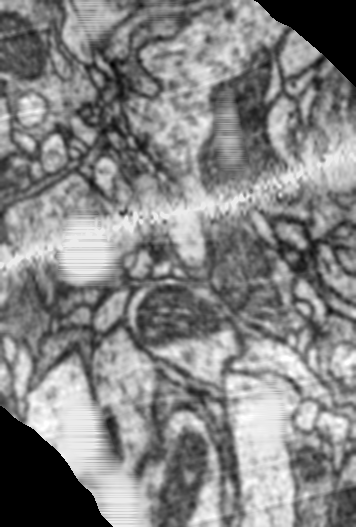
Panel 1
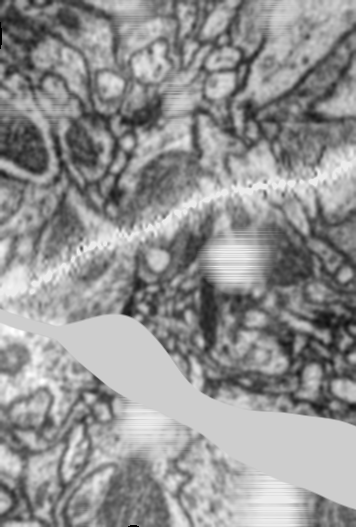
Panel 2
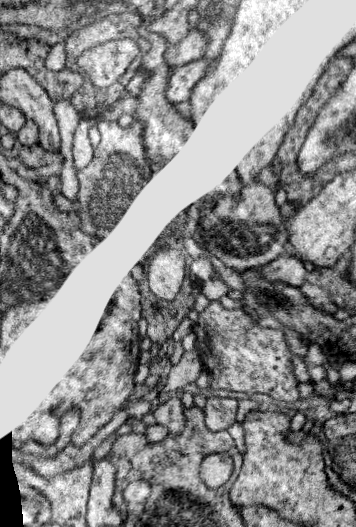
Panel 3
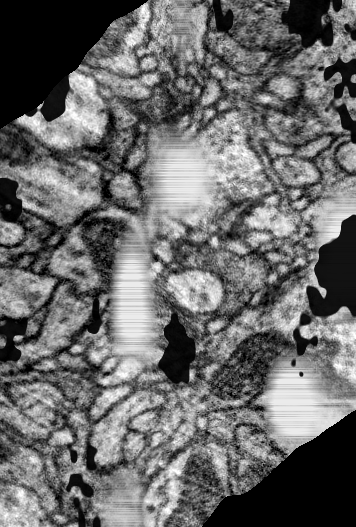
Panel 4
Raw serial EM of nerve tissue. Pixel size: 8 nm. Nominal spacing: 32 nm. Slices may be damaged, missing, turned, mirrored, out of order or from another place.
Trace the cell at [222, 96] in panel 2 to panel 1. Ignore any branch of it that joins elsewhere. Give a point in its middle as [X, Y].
[289, 396]

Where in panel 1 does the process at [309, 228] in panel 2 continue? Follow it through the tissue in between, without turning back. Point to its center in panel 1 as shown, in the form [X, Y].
[111, 310]

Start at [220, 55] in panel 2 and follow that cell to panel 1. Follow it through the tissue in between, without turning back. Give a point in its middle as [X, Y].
[303, 419]

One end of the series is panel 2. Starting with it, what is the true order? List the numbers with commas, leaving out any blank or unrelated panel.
2, 3, 4, 1

